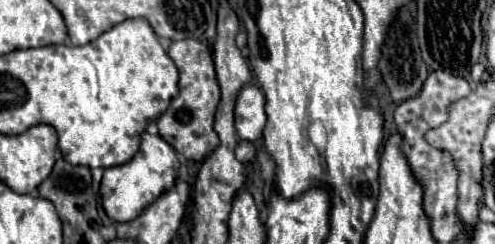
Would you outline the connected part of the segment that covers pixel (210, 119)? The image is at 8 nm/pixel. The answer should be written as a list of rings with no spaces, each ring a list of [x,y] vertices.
[[[180,40],[172,42],[168,48],[168,56],[174,60],[176,68],[180,70],[180,80],[178,80],[178,96],[170,102],[168,110],[158,118],[158,130],[160,136],[184,158],[202,162],[216,146],[218,146],[218,134],[214,132],[214,112],[220,102],[220,88],[216,82],[216,72],[214,72],[214,62],[210,50],[194,40]]]

